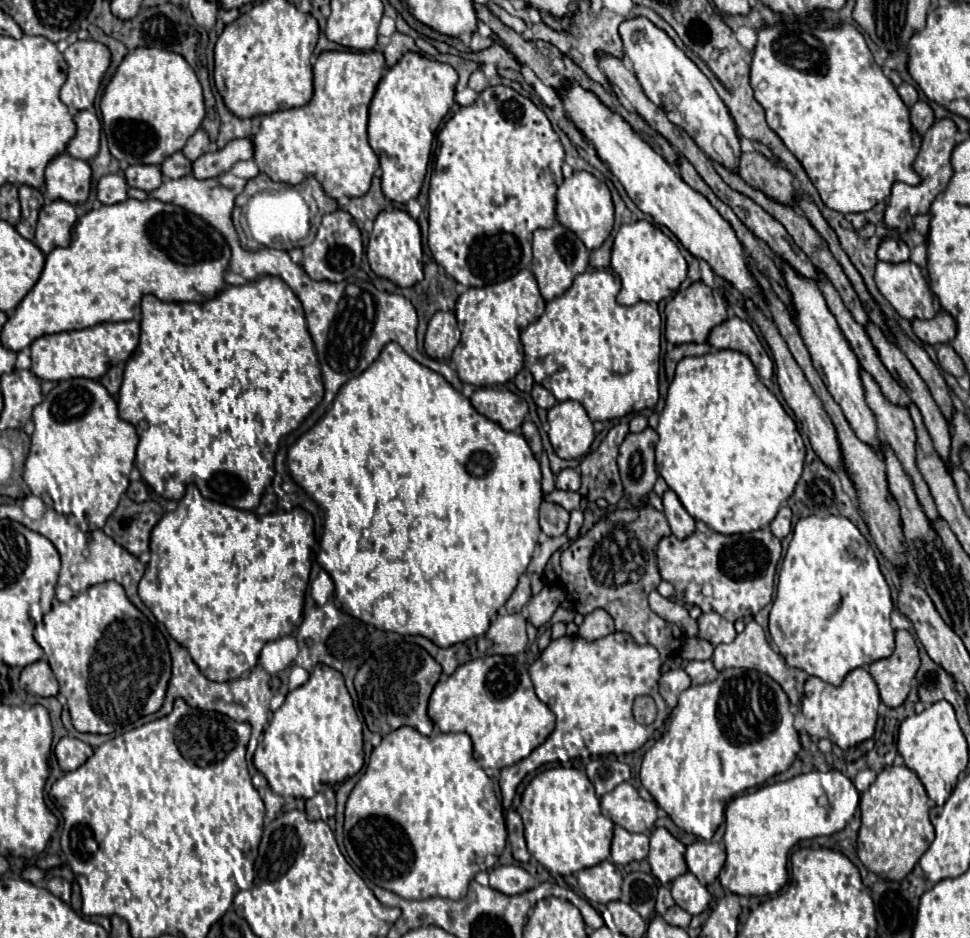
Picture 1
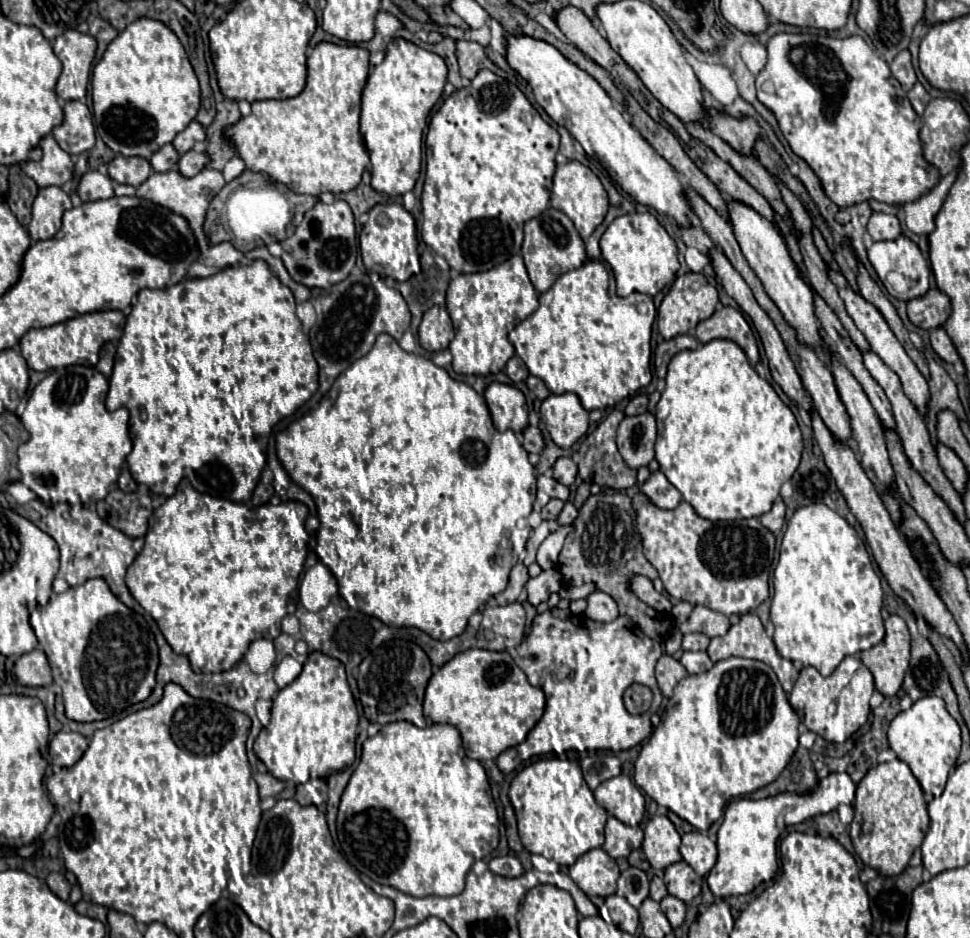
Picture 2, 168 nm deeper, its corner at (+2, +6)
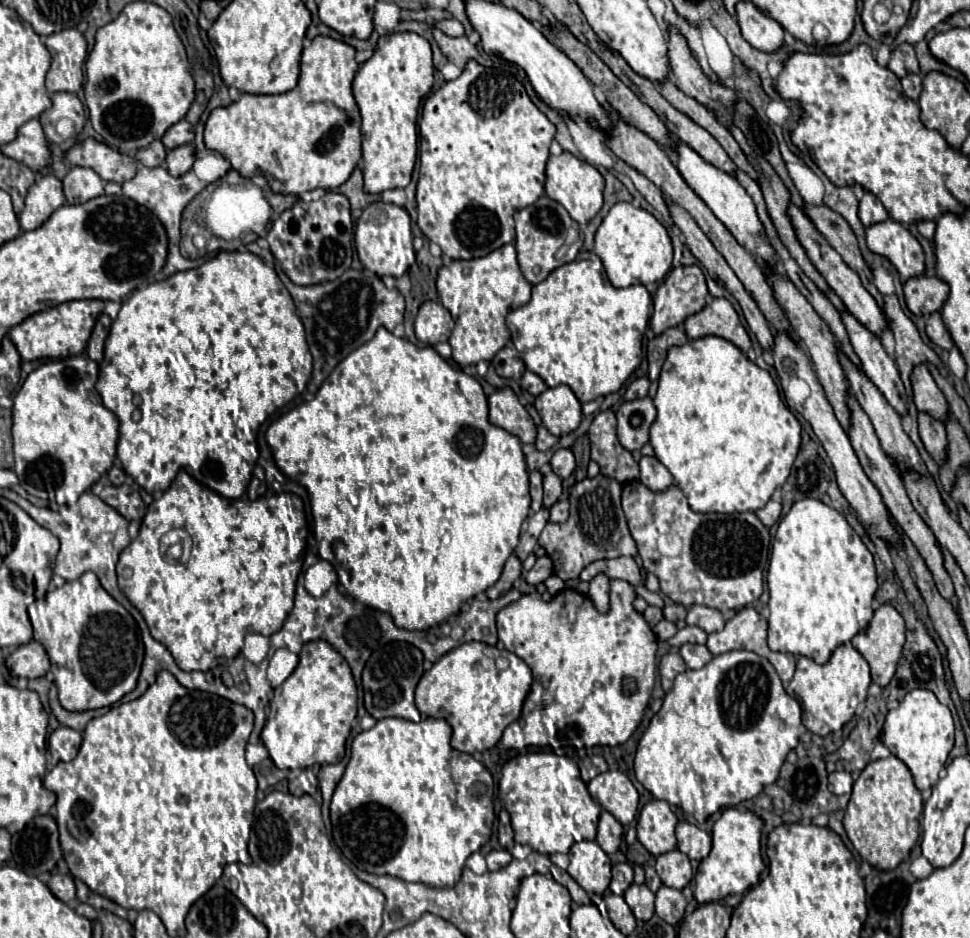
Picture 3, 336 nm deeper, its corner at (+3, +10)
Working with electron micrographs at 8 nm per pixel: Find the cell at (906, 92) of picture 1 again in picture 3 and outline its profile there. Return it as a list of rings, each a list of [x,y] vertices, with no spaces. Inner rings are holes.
[[[903,42],[903,44],[899,44],[899,46],[891,52],[889,70],[895,72],[899,78],[903,78],[903,76],[907,76],[907,74],[917,74],[917,72],[919,72],[919,64],[917,64],[915,50],[913,50],[911,44]]]

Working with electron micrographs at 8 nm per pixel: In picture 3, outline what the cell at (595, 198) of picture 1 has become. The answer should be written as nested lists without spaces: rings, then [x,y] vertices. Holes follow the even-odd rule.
[[[563,152],[561,156],[551,156],[547,162],[547,182],[545,182],[545,192],[551,200],[559,202],[569,216],[585,228],[587,222],[601,210],[603,206],[603,176],[597,172],[595,166],[589,162],[573,156],[571,152]]]

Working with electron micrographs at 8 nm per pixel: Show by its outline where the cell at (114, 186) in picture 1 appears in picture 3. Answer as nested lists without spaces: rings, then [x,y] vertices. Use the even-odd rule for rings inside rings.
[[[83,166],[71,168],[63,180],[63,192],[69,204],[81,204],[101,196],[105,192],[103,186],[105,182],[101,180],[101,176],[95,170]]]

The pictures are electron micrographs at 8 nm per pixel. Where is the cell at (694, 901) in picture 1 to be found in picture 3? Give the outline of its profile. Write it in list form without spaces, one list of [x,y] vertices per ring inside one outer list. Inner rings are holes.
[[[673,850],[669,854],[661,854],[657,858],[655,870],[659,874],[659,878],[663,880],[665,886],[669,888],[677,888],[683,890],[685,886],[689,886],[689,882],[693,880],[693,868],[691,862],[685,854],[681,854],[679,850]]]

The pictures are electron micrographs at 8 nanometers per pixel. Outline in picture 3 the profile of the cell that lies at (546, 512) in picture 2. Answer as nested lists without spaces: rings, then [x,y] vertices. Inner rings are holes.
[[[545,470],[545,474],[543,474],[543,490],[545,490],[543,506],[551,508],[561,496],[561,478],[557,478],[557,474],[553,474],[551,470]]]

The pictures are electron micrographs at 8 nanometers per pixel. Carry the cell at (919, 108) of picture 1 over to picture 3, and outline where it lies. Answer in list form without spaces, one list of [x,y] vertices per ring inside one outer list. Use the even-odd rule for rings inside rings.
[[[907,74],[903,80],[901,80],[901,84],[903,84],[903,92],[911,98],[911,100],[919,100],[919,94],[921,94],[921,90],[923,90],[923,78],[919,76],[919,74]]]

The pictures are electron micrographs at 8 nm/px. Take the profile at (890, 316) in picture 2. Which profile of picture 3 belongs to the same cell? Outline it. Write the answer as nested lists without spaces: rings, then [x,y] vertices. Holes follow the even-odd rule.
[[[805,204],[805,212],[811,216],[817,230],[835,248],[835,252],[843,258],[843,262],[859,274],[863,284],[873,284],[873,272],[869,270],[867,262],[863,260],[861,250],[857,246],[857,238],[855,238],[851,226],[847,224],[847,220],[827,206]]]

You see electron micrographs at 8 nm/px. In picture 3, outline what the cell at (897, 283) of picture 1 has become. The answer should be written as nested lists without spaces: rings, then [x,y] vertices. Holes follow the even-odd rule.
[[[885,220],[869,226],[867,230],[867,246],[873,254],[887,258],[895,270],[899,272],[901,282],[909,278],[923,276],[925,272],[925,254],[917,238],[899,222]]]

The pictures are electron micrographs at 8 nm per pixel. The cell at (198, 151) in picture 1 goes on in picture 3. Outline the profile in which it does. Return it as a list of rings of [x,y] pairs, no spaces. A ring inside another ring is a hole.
[[[181,120],[177,124],[173,124],[167,132],[165,132],[165,138],[163,138],[163,144],[167,150],[173,150],[177,146],[183,146],[183,144],[191,144],[195,138],[195,132],[193,132],[193,126],[187,122],[187,120]]]

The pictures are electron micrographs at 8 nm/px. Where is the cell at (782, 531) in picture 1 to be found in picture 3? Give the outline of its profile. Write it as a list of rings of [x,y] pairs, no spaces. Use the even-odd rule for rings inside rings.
[[[769,500],[767,506],[763,506],[761,510],[757,510],[755,514],[757,514],[757,518],[759,518],[765,526],[773,526],[773,524],[781,518],[781,504]]]

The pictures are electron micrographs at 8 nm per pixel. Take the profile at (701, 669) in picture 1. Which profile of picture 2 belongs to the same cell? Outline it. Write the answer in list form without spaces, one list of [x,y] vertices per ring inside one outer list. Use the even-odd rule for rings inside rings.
[[[684,652],[680,662],[688,670],[688,674],[702,674],[712,668],[712,660],[706,652]]]

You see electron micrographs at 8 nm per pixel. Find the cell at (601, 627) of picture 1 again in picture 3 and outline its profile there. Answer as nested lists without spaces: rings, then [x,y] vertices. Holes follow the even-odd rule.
[[[599,574],[597,578],[591,580],[589,598],[591,598],[593,606],[595,606],[601,614],[609,612],[609,580],[607,580],[603,574]]]

